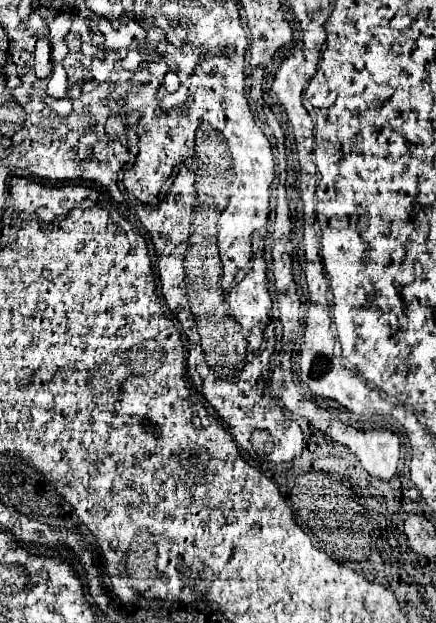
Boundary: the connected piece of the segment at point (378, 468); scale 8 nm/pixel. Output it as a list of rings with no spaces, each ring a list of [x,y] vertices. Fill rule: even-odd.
[[[336,424],[332,440],[336,440],[338,444],[350,448],[352,454],[356,454],[356,458],[360,460],[362,468],[370,472],[370,476],[390,480],[398,474],[400,440],[394,432],[390,432],[390,430],[358,430],[358,428],[352,428],[352,426],[346,426],[346,424]]]

